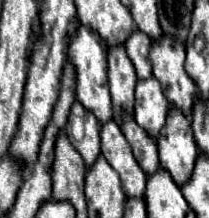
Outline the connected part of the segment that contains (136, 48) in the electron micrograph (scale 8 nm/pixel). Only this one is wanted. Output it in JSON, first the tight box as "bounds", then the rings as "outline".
{"bounds":[126,30,152,80],"outline":[[[134,30],[130,40],[126,42],[126,54],[132,60],[132,64],[136,68],[136,76],[140,80],[146,80],[146,78],[152,76],[152,68],[150,68],[150,62],[148,62],[150,44],[152,44],[152,40],[138,30]]]}

